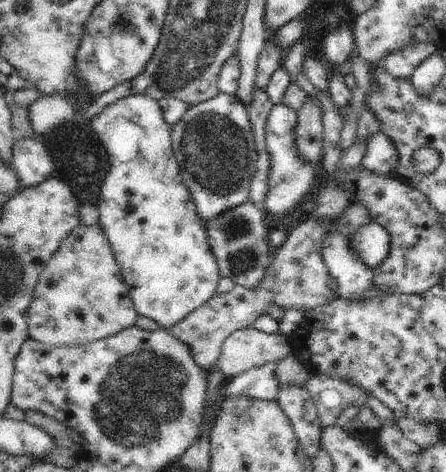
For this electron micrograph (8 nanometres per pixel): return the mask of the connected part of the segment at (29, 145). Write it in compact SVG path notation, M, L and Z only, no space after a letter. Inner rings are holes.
M17 138L12 147L10 168L20 178L20 188L17 192L24 192L26 188L40 186L52 177L52 160L41 138Z

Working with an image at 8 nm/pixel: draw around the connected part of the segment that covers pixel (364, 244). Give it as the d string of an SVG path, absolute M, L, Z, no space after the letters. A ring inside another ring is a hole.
M372 220L370 224L362 226L350 238L350 248L368 268L374 270L386 260L390 250L390 242L388 231Z

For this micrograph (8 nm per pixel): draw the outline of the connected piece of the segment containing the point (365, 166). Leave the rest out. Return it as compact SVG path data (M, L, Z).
M378 131L368 141L366 154L356 168L370 174L394 177L398 168L398 150L390 137Z

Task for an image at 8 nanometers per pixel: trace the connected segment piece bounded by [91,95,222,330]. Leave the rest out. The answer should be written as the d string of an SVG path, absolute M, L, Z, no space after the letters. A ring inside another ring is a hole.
M134 95L106 106L96 118L92 118L91 128L105 146L111 164L100 186L99 225L110 241L116 262L130 288L136 312L157 322L160 329L170 330L214 296L222 277L207 241L206 225L196 212L192 193L184 184L172 150L171 126L164 118L159 101L151 96Z

